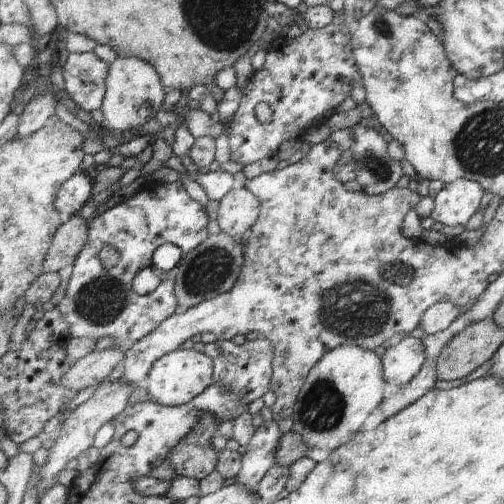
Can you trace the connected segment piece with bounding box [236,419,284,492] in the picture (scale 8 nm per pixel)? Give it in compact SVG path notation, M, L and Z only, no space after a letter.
M275 419L264 421L256 430L246 453L242 456L242 468L236 480L249 492L258 492L263 478L276 464L277 448L283 434Z

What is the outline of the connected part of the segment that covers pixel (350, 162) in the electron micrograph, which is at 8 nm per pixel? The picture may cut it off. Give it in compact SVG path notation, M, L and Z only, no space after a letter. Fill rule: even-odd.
M358 122L350 128L353 144L348 151L342 152L341 159L334 169L335 178L343 183L356 180L367 195L383 195L396 188L399 180L403 178L403 168L401 168L401 162L397 162L389 156L389 152L387 152L389 142L379 132L367 128L364 122Z

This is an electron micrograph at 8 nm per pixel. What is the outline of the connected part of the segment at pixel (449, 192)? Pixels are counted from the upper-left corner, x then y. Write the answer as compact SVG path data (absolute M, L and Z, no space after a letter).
M460 177L437 194L431 218L445 226L467 226L481 210L483 196L479 183Z

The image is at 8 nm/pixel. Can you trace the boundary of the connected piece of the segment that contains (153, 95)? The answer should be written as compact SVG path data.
M117 56L110 64L106 86L104 105L100 108L103 114L102 128L125 134L131 128L147 124L157 112L165 110L165 96L169 90L164 87L157 70L141 58Z

